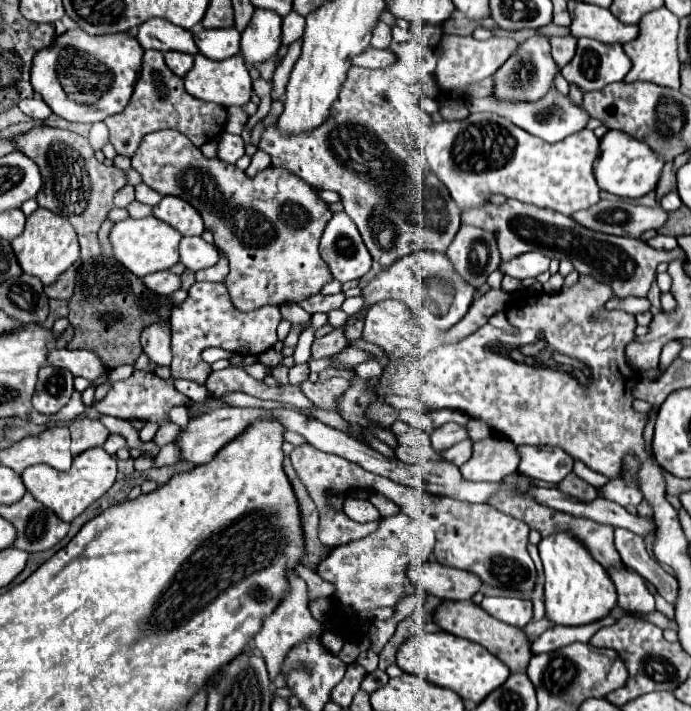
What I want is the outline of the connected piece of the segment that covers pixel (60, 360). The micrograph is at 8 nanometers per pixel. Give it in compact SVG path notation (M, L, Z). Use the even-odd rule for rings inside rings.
M51 349L49 355L49 365L69 369L73 377L85 377L85 379L97 379L99 375L105 373L105 367L101 361L97 361L95 353L89 351L69 351L69 349Z

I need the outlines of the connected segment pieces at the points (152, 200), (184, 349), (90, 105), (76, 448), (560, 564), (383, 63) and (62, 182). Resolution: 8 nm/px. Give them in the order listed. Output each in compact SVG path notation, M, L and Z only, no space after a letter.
M139 183L139 185L135 187L135 199L137 199L139 203L145 203L145 205L155 207L155 205L161 201L161 195L159 195L159 193L153 193L153 189L149 189L145 183Z
M195 283L189 289L187 301L171 313L171 377L203 385L211 373L211 365L201 359L201 351L207 347L221 347L241 355L261 355L277 343L279 321L279 307L261 307L245 313L235 309L225 283Z
M75 27L55 37L49 49L35 53L31 67L31 87L41 95L55 115L67 121L105 121L127 107L141 73L143 53L143 47L131 33L87 35Z
M75 419L69 423L71 429L71 453L79 455L93 447L103 447L109 437L107 427L93 419Z
M569 533L541 539L539 555L545 567L545 619L555 625L587 625L605 619L617 605L617 593L605 569Z
M369 47L357 57L353 57L353 65L357 67L369 67L369 69L385 69L397 61L397 55L391 49L375 49Z
M33 127L29 133L15 137L17 147L29 159L33 159L43 177L43 187L37 193L39 207L45 207L61 217L65 217L77 231L81 257L97 257L101 247L97 241L97 231L113 209L113 195L127 185L125 171L99 163L89 141L77 133L53 127Z

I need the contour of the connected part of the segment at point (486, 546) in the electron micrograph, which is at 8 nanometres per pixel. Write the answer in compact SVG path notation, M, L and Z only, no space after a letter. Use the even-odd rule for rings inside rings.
M439 497L439 543L435 543L435 559L443 565L471 571L475 573L485 585L497 587L503 593L509 591L531 591L537 579L535 565L527 553L527 541L529 541L529 527L497 509L485 503L467 503L467 501L457 501L451 497Z

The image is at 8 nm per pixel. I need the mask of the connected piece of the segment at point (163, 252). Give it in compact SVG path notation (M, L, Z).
M147 217L147 219L125 219L115 223L109 237L117 261L121 261L121 265L125 265L131 273L137 273L137 277L145 277L149 273L171 269L179 261L177 245L183 235L171 225L159 221L157 217Z

